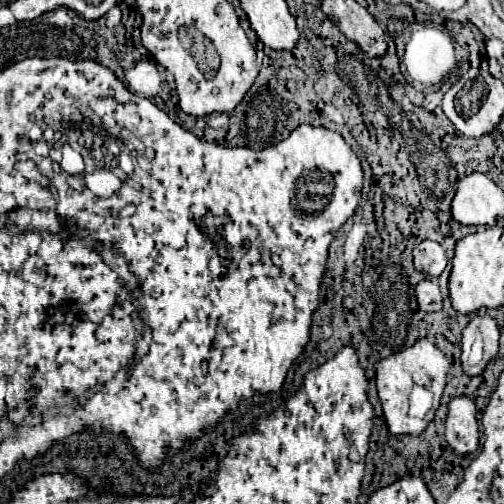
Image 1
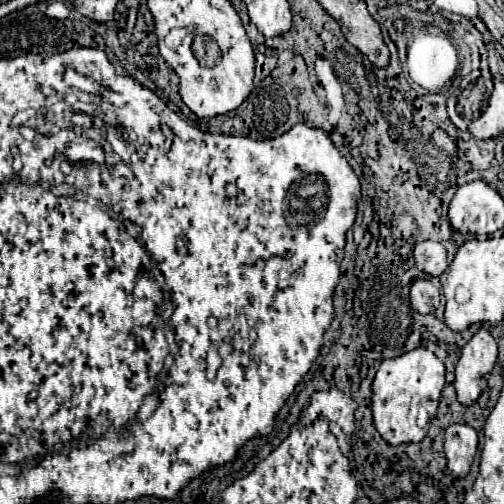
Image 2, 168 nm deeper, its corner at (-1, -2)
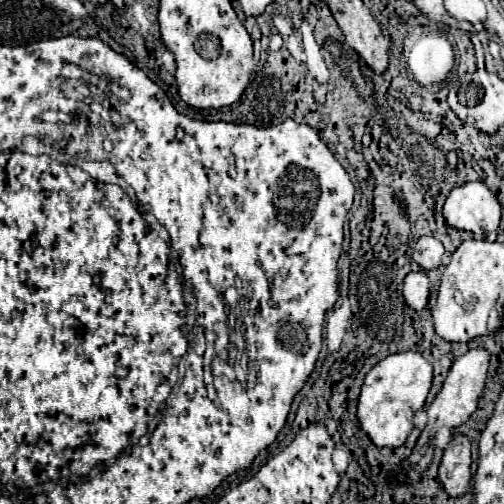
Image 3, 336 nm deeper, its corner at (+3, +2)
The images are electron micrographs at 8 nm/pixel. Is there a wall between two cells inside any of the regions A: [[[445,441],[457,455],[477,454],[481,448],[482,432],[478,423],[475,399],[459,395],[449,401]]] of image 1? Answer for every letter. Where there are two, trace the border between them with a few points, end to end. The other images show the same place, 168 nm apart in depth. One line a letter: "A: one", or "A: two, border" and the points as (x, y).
A: one

